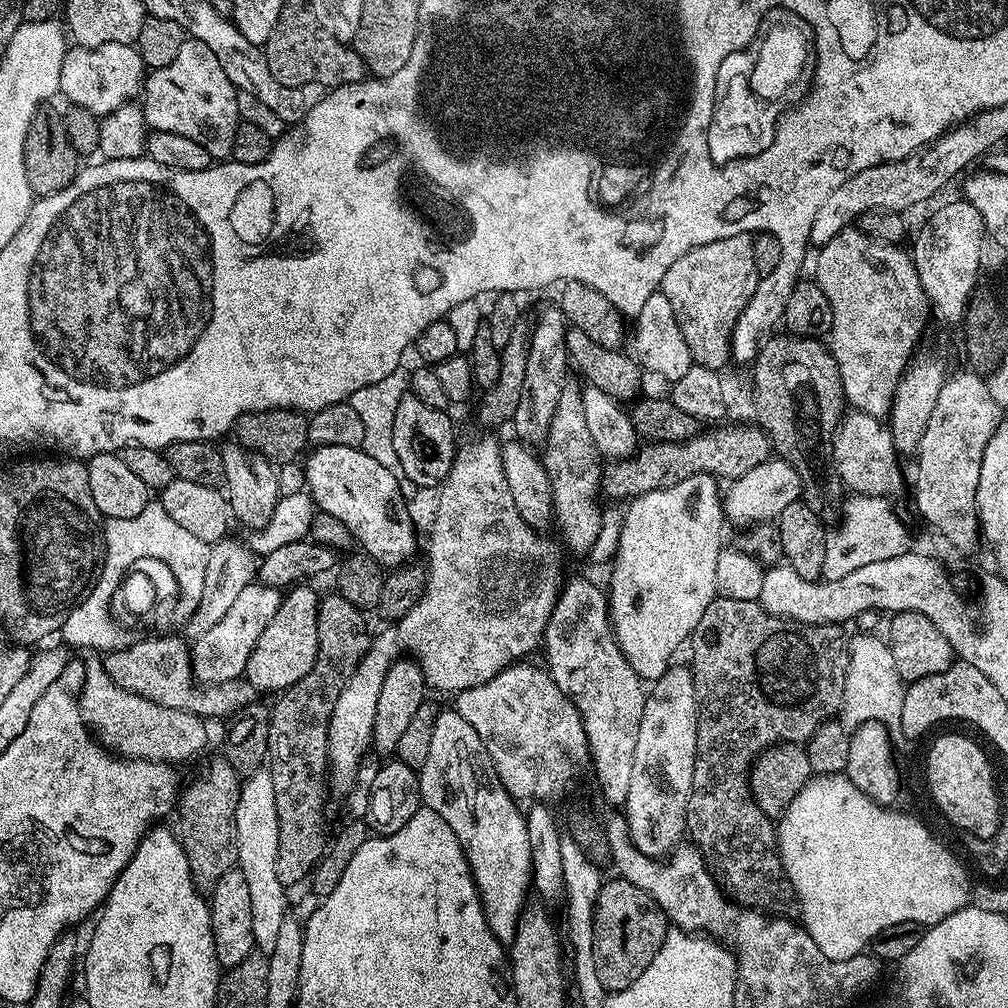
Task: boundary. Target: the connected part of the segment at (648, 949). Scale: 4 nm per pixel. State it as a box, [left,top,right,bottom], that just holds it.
[592,878,670,993]

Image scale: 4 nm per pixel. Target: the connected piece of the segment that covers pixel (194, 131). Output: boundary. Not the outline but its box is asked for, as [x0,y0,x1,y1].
[142,38,242,161]

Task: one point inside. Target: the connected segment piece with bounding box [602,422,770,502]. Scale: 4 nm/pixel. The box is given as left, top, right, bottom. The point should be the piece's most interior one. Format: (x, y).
(726, 453)

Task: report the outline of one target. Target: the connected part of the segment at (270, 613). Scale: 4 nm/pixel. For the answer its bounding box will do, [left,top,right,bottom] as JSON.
[190,582,282,686]

